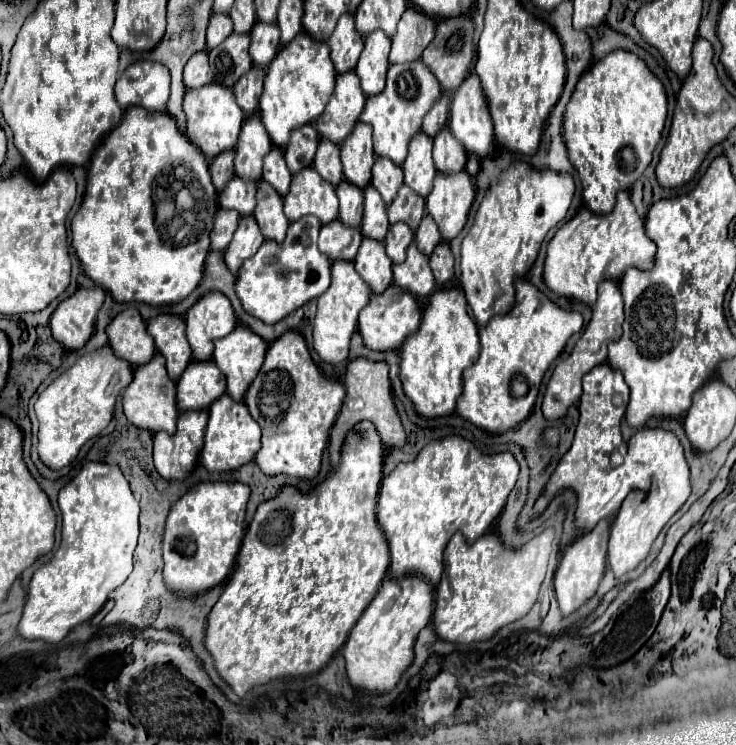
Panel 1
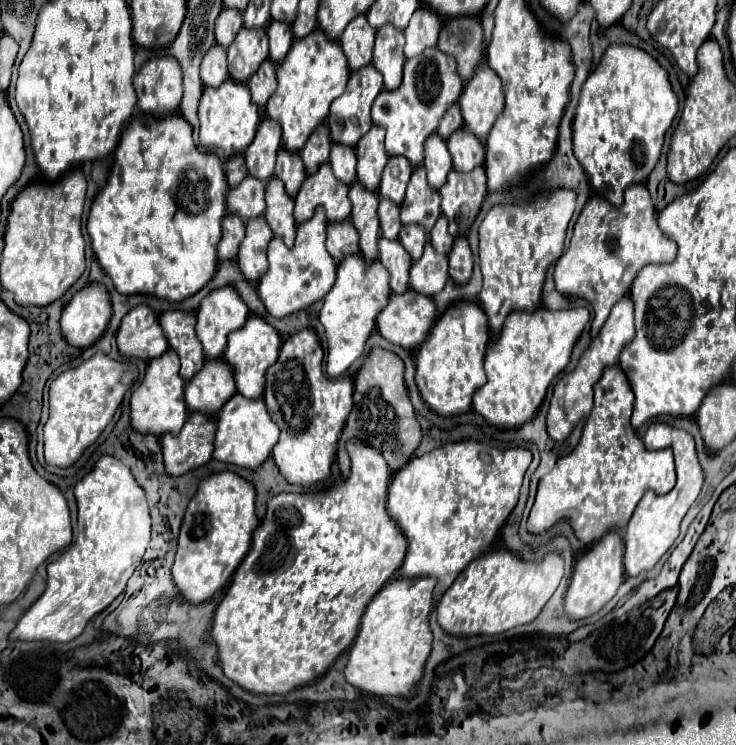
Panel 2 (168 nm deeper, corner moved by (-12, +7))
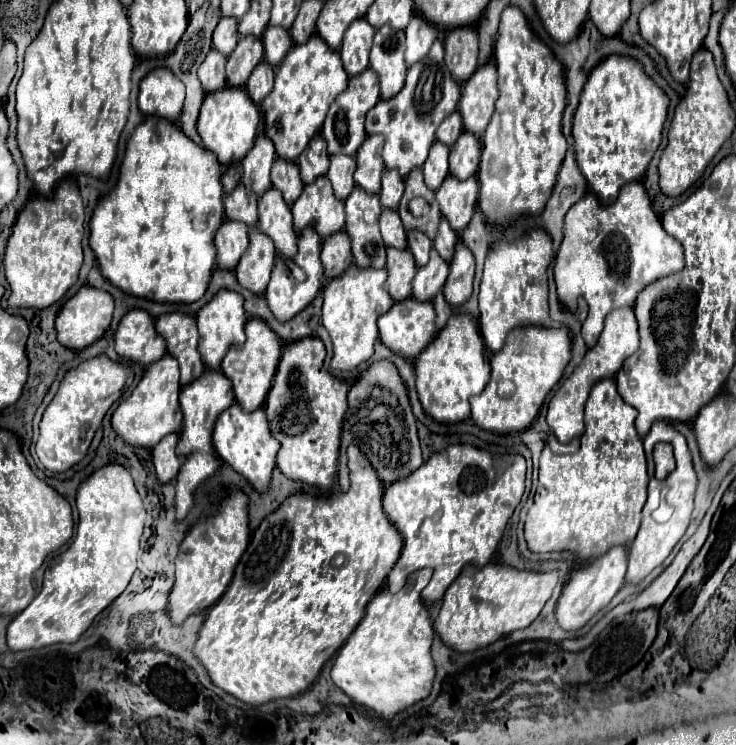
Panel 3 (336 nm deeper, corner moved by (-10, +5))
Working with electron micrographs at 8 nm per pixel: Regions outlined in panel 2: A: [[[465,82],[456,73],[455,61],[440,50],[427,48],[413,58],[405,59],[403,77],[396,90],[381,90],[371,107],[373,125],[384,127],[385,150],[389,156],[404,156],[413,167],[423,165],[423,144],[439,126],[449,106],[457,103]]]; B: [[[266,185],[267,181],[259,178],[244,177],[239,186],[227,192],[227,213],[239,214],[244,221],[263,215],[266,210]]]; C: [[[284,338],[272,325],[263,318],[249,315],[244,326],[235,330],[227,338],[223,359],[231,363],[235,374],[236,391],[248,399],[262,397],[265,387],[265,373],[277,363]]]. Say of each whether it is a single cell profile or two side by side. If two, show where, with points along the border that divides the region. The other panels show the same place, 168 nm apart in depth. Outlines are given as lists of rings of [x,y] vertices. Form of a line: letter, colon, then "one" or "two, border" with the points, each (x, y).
A: one
B: one
C: one

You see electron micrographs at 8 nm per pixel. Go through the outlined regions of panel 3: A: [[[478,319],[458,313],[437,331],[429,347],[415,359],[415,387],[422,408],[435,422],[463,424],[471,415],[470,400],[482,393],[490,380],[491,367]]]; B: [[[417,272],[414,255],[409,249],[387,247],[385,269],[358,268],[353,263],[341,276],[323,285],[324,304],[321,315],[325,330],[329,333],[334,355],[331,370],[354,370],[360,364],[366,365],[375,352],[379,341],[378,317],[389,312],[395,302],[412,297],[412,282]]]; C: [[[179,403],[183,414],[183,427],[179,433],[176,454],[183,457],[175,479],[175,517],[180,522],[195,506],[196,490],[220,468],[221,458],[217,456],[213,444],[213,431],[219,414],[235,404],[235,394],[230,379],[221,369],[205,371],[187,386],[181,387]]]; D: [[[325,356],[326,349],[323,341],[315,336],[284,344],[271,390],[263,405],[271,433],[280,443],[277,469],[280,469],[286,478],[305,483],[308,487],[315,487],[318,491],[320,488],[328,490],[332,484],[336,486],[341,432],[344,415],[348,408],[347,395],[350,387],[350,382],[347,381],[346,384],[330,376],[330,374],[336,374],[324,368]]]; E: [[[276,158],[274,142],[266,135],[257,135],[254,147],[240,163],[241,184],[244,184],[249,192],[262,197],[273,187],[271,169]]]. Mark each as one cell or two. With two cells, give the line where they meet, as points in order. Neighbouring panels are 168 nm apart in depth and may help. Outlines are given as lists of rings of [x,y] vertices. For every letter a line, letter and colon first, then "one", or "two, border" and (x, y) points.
A: one
B: two, border (385, 269), (387, 274), (385, 288), (395, 301)
C: one
D: one
E: one

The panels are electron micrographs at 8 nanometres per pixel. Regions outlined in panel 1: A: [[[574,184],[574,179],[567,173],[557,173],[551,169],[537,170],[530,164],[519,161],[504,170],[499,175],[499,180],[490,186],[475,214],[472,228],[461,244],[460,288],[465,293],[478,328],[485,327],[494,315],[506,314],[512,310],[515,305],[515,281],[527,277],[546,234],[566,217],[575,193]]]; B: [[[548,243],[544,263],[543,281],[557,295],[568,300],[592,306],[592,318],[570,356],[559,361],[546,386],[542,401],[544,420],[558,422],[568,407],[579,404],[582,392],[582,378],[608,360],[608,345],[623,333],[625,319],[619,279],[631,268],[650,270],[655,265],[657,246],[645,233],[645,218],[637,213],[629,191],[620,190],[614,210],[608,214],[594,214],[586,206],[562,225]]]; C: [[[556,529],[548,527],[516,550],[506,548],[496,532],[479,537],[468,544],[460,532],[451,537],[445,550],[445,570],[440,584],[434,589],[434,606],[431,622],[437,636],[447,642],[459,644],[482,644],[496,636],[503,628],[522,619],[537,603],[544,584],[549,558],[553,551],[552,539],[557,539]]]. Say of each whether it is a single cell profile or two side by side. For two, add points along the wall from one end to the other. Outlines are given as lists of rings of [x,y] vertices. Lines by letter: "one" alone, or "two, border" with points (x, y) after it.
A: one
B: two, border (618, 282), (610, 279), (604, 280), (598, 286), (596, 299), (592, 307)
C: one

